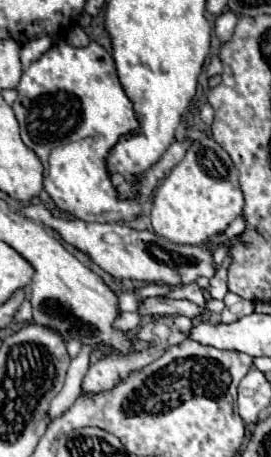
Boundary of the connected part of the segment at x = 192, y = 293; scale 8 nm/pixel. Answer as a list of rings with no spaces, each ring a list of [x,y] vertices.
[[[193,283],[193,285],[189,285],[189,287],[185,287],[185,289],[171,289],[167,295],[163,295],[165,299],[193,299],[197,305],[201,305],[201,307],[205,307],[205,297],[203,297],[203,293],[201,293],[201,289]]]

